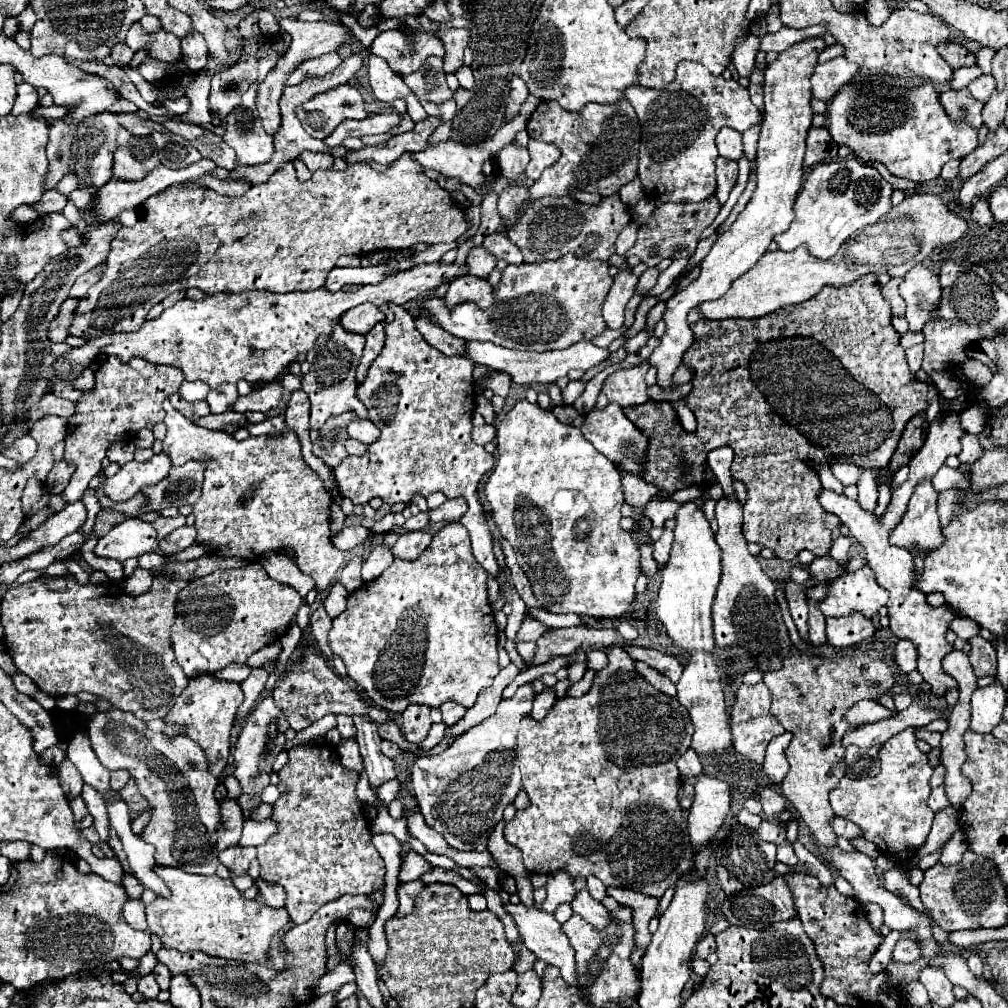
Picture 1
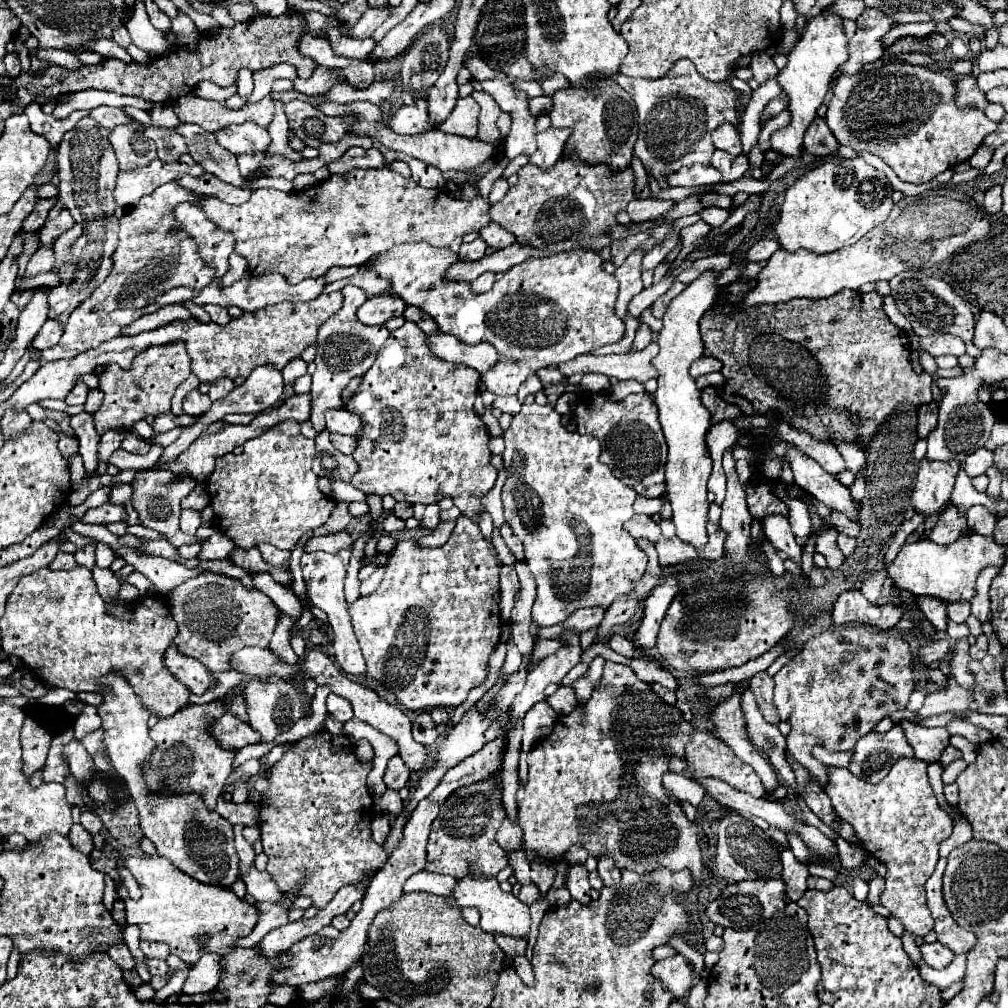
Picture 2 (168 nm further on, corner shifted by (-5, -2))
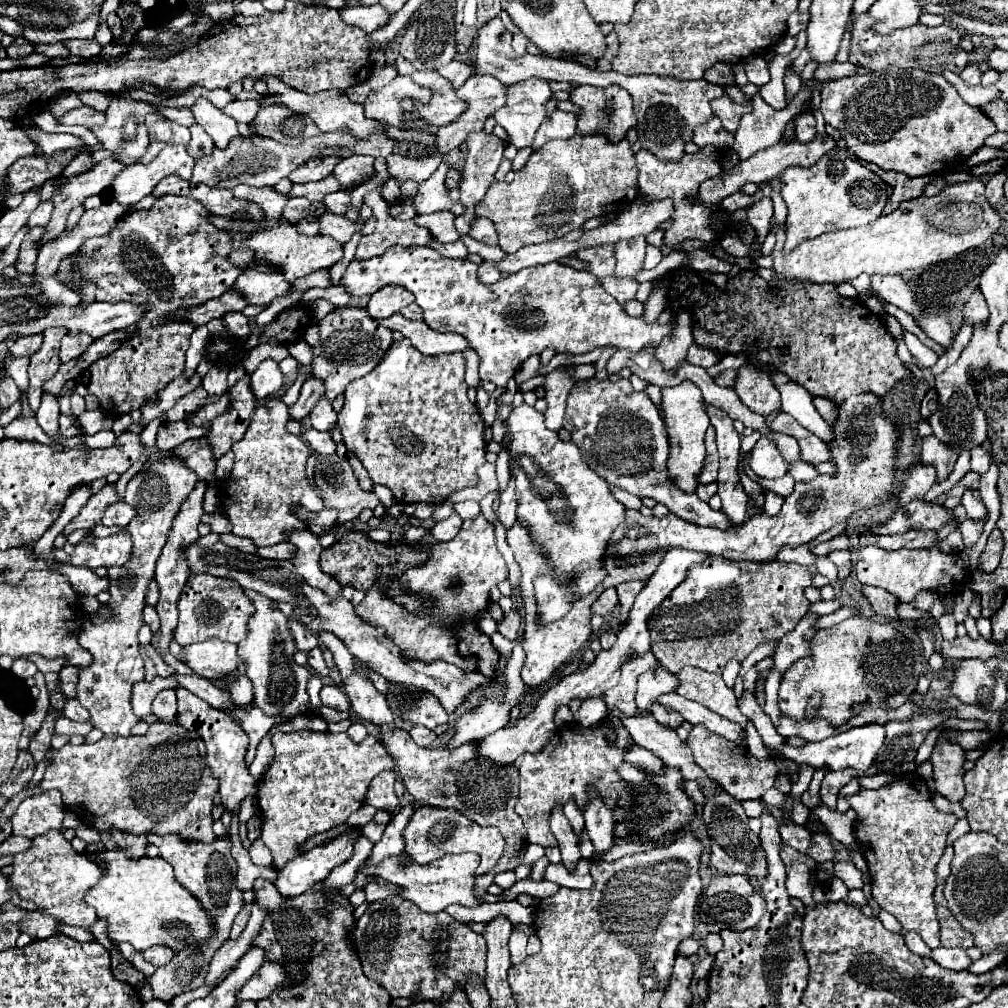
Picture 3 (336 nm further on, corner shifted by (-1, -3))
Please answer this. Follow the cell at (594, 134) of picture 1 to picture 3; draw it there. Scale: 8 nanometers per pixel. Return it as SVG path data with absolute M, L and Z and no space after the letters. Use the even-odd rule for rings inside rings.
M578 86L572 92L570 100L582 108L582 114L578 116L578 132L580 134L592 134L596 130L602 130L610 142L620 142L622 138L626 138L626 132L636 126L636 118L632 112L632 98L620 86L608 86L608 88Z

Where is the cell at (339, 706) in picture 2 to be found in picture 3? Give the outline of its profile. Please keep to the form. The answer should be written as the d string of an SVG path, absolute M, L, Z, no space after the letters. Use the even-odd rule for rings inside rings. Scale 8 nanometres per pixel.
M326 684L326 686L320 690L320 700L322 700L322 704L332 706L332 708L336 708L336 710L350 710L346 694L344 694L338 686L334 686L334 684Z

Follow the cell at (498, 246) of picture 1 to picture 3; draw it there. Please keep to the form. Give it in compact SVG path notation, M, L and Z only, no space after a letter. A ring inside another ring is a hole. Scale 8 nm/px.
M476 218L474 226L470 226L468 236L472 236L478 242L492 244L492 246L496 246L496 242L498 242L498 234L494 230L494 224L490 220L486 220L486 218Z

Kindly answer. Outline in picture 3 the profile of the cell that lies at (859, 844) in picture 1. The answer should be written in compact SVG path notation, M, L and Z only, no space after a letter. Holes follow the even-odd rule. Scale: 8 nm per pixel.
M816 770L816 772L814 772L814 778L812 778L812 782L810 782L810 786L808 786L808 790L800 796L800 802L802 802L806 808L810 808L810 810L820 804L820 782L822 782L824 774L826 774L824 770Z

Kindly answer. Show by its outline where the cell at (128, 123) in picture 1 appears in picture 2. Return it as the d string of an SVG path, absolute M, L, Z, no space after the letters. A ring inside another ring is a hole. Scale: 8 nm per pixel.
M96 107L90 111L90 117L108 129L116 129L118 125L126 125L126 121L130 121L130 117L124 115L118 107Z

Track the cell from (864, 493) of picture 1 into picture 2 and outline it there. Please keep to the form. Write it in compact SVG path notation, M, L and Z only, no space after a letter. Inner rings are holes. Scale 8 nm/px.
M832 441L836 445L836 449L840 451L840 455L844 457L846 461L846 467L854 473L854 477L860 477L866 469L866 453L862 449L858 449L856 445L852 443L846 443L846 441Z

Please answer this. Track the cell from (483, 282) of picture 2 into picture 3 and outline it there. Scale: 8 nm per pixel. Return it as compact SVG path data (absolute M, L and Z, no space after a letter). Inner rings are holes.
M482 262L478 268L478 278L484 284L494 284L496 280L500 280L500 270L494 262Z

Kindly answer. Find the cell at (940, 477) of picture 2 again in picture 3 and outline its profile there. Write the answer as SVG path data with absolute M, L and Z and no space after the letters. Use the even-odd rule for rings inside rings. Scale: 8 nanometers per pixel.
M932 434L924 438L924 442L922 442L922 462L932 464L936 468L938 482L942 482L952 472L956 458L958 458L958 454L948 444L938 442L938 438L934 438Z

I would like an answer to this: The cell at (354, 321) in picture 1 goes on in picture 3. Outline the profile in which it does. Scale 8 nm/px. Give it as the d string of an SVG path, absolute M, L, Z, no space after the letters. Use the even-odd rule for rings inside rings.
M386 286L370 296L366 310L374 320L380 320L380 318L390 318L392 314L400 312L400 308L408 306L410 302L414 302L414 294L410 294L406 288Z

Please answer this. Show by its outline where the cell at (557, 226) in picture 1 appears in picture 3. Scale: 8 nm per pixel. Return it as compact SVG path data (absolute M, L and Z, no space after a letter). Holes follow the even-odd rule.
M602 132L594 134L574 134L568 140L550 140L542 150L536 150L526 166L516 172L512 182L494 182L482 202L476 206L478 218L488 218L494 222L498 232L498 246L512 254L528 244L548 242L552 238L564 236L572 230L578 230L588 218L612 212L614 208L624 208L628 202L634 202L638 196L638 168L634 162L634 152L628 140L612 144Z

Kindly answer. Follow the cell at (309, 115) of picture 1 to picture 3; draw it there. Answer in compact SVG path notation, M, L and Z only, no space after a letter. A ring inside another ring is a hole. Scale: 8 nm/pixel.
M260 106L254 122L250 122L250 128L256 136L272 138L276 142L284 142L286 138L308 138L320 134L318 126L310 118L294 114L284 106Z

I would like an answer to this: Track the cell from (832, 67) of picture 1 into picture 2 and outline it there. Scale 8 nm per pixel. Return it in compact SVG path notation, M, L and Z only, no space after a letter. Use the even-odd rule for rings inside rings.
M864 9L864 13L856 19L858 29L856 35L848 43L848 61L840 65L840 73L854 75L860 73L864 65L874 63L882 57L884 47L880 45L882 37L890 31L892 19L886 17L880 9Z

